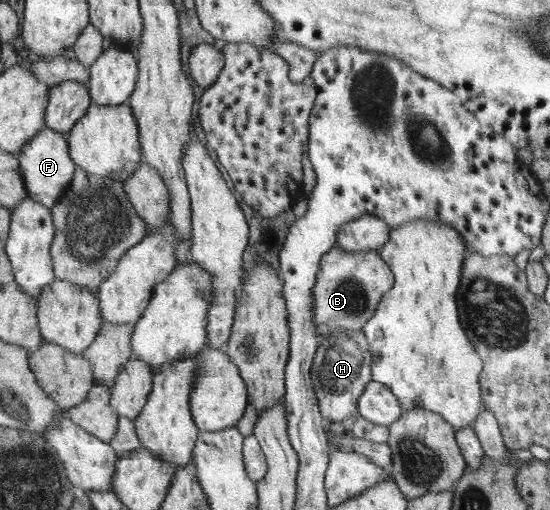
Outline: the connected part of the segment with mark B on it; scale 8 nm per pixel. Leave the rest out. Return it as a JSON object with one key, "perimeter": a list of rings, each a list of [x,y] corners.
{"perimeter":[[[341,246],[333,247],[321,260],[321,270],[313,288],[313,323],[317,323],[320,338],[327,339],[337,329],[364,331],[386,292],[389,292],[395,283],[396,276],[389,264],[383,260],[379,250],[347,252]]]}

